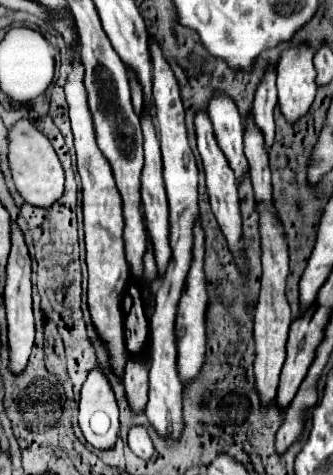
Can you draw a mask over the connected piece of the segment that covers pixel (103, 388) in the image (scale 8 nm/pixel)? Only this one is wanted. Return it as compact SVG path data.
M96 364L84 386L80 398L80 428L94 448L110 448L118 438L118 406L108 376Z

